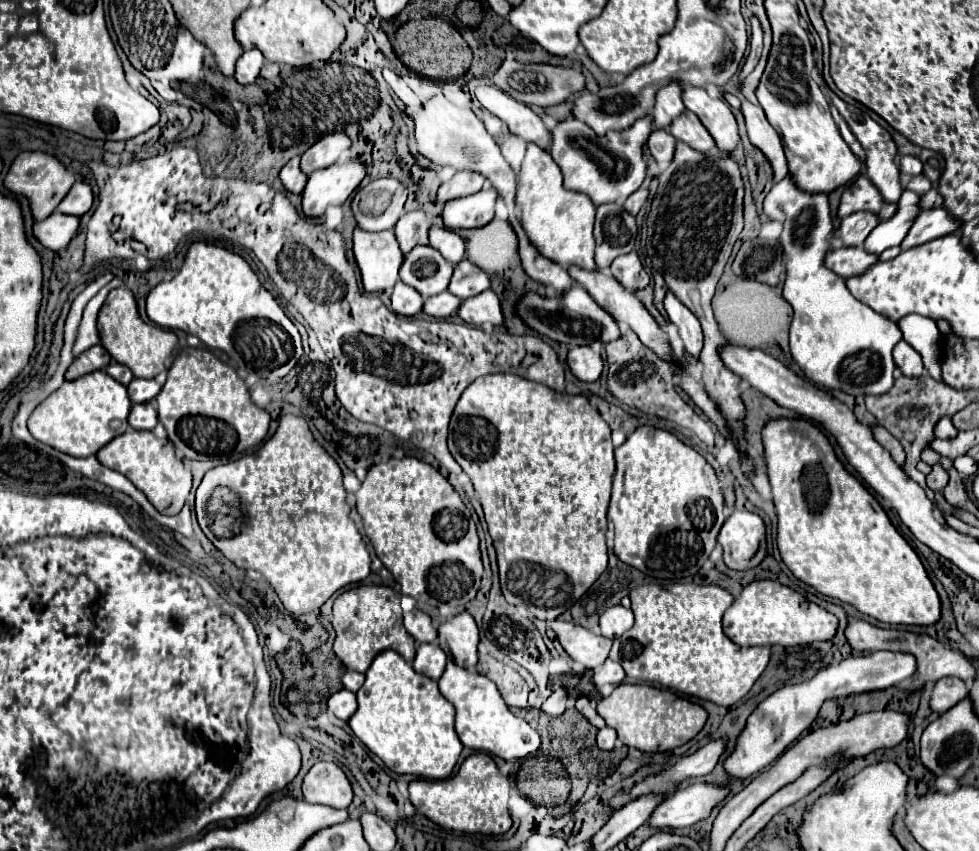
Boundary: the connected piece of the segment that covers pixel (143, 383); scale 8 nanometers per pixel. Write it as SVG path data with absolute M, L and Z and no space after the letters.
M134 378L130 384L128 384L128 396L134 404L138 402L148 402L152 398L156 398L160 392L160 384L156 380L140 380L140 378Z

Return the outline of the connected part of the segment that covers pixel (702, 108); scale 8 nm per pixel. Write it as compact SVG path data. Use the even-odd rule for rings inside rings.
M684 88L682 100L700 122L706 126L720 150L734 150L738 144L738 124L728 104L720 98L710 98L704 88Z

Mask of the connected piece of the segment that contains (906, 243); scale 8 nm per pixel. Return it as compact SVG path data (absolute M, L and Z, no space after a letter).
M934 208L934 210L922 210L918 220L912 224L908 236L902 240L900 248L908 250L920 244L926 244L930 240L948 236L960 228L960 220L952 218L946 208Z

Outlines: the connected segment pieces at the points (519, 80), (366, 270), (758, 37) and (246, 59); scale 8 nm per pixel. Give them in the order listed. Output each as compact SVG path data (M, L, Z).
M504 60L502 66L494 74L494 86L504 90L518 102L534 104L534 106L554 106L564 102L568 96L582 92L586 86L586 78L582 72L572 68L560 68L550 64L522 64L516 60Z
M354 230L354 256L362 274L366 292L386 292L398 282L398 270L404 262L398 240L392 230L366 232Z
M752 16L750 18L750 22L752 22L752 38L750 38L750 54L748 54L748 60L746 60L746 64L744 64L744 68L742 68L742 72L740 72L740 80L744 80L744 76L748 74L748 72L752 72L752 68L756 68L756 64L758 64L758 60L760 60L760 52L762 52L762 28L760 28L760 22L758 22L758 18L756 16Z
M256 48L244 50L240 60L236 62L236 76L234 78L240 84L252 84L258 78L262 64L264 64L264 56L260 50L256 50Z

